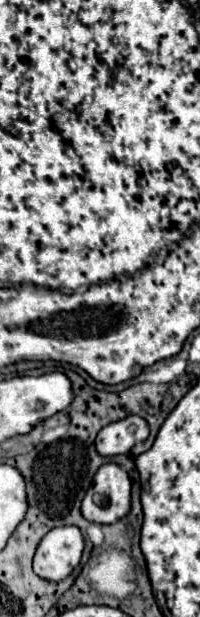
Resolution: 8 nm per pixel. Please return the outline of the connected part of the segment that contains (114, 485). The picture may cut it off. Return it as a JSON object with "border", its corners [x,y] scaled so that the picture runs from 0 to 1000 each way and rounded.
{"border":[[[515,752],[425,801],[415,836],[445,846],[565,849],[655,830],[655,775],[595,752]]]}

